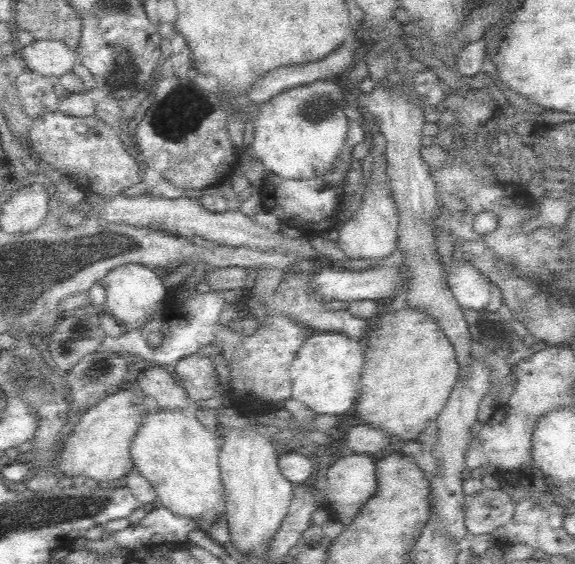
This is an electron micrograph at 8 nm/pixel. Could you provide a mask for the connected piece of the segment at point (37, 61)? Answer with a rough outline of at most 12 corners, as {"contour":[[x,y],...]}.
{"contour":[[60,40],[22,48],[25,67],[60,77],[78,63]]}

